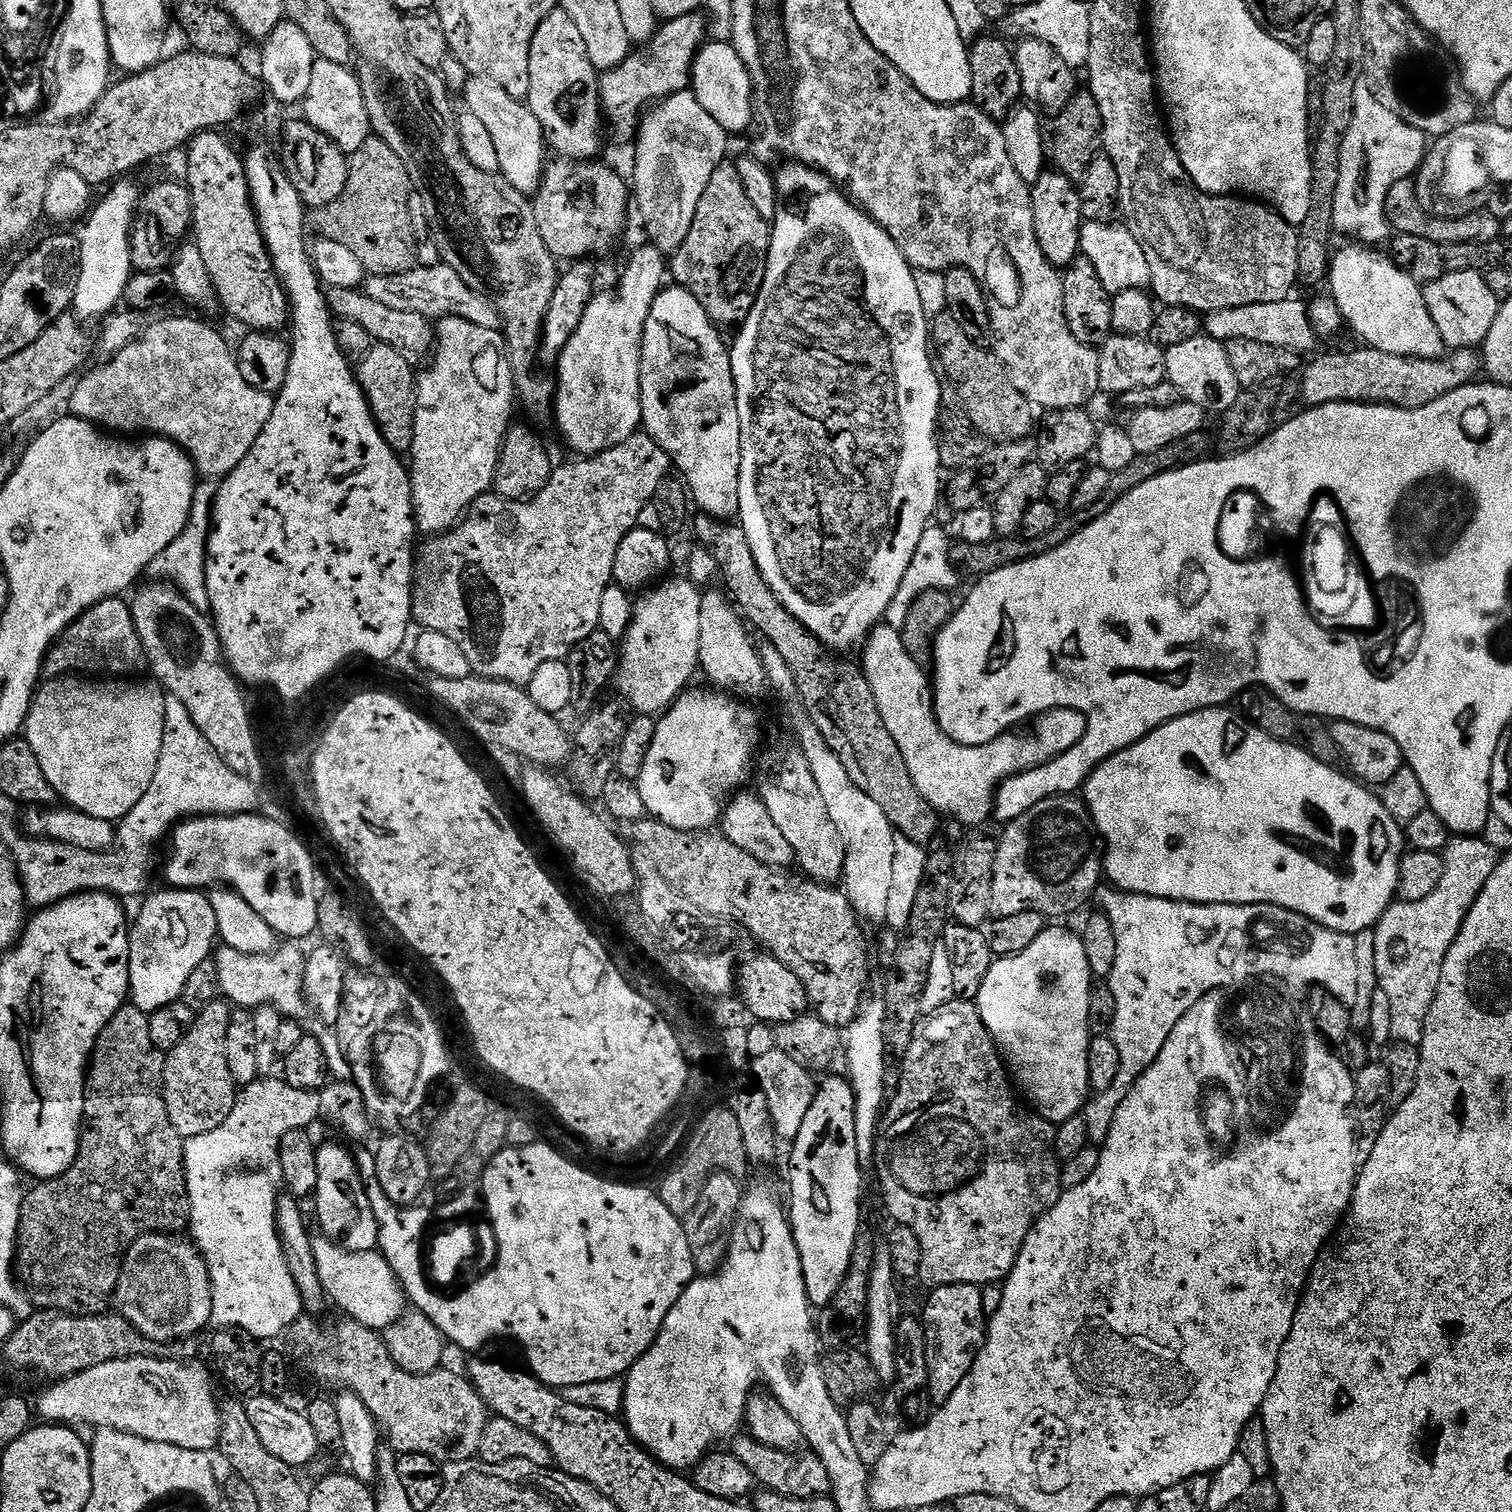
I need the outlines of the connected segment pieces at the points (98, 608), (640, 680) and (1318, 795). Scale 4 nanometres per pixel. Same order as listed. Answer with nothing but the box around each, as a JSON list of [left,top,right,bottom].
[[43,598,145,678],[614,578,702,714],[1082,706,1406,937]]

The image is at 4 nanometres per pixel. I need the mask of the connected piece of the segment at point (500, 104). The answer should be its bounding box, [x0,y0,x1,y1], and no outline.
[462,76,546,194]

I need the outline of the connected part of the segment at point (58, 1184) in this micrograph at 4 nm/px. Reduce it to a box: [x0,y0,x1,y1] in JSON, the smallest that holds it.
[14,1002,190,1316]

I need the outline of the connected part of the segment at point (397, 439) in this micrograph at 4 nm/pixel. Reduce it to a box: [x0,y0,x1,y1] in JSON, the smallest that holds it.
[355,343,416,454]

